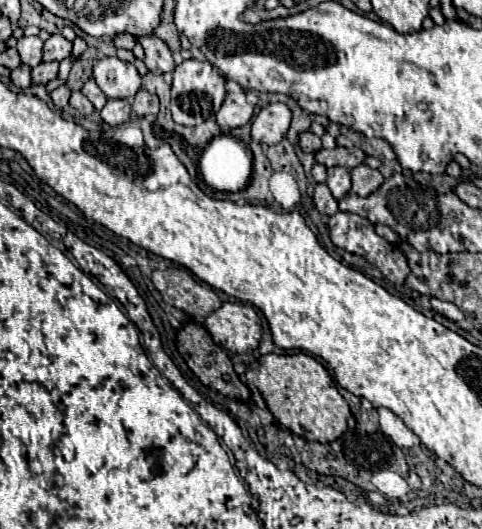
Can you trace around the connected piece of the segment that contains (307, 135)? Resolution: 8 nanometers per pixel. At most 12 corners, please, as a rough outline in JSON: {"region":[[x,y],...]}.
{"region":[[303,132],[299,136],[299,146],[303,152],[321,150],[321,138]]}

